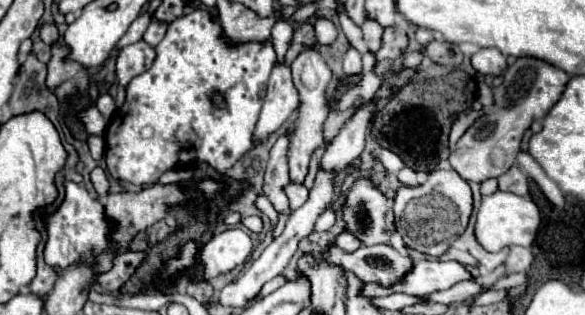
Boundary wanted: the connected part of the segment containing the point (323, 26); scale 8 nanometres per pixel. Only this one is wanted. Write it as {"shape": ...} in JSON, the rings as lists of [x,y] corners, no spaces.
{"shape":[[[319,16],[315,20],[315,34],[319,44],[331,44],[337,38],[337,28],[331,20],[327,20],[325,16]]]}

